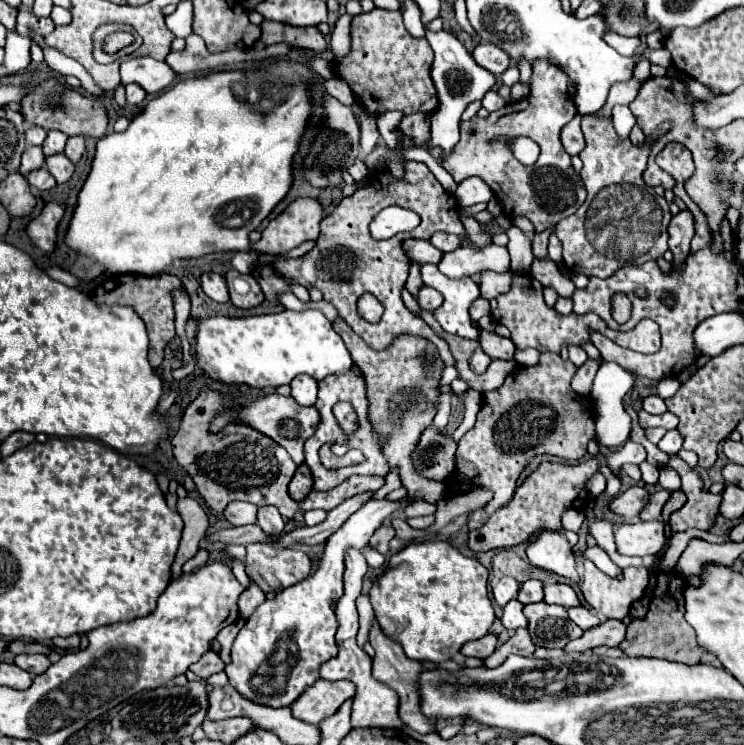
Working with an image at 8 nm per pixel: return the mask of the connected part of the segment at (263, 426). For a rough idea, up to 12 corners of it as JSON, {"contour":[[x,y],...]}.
{"contour":[[270,394],[222,410],[210,430],[230,422],[260,430],[296,464],[320,414],[292,396]]}

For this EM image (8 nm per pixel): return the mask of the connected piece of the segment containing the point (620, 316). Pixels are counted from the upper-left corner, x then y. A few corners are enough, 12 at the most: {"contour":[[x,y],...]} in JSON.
{"contour":[[624,294],[612,298],[616,322],[630,318],[630,300]]}

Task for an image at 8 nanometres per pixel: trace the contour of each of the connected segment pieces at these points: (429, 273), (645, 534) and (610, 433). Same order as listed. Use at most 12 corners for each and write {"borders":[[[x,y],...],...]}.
{"borders":[[[434,264],[422,280],[444,294],[434,312],[454,336],[478,340],[468,308],[480,296],[472,278],[448,280]],[[662,520],[622,524],[620,554],[654,556],[666,542]],[[602,362],[592,388],[598,444],[618,448],[632,420],[622,398],[636,374]]]}

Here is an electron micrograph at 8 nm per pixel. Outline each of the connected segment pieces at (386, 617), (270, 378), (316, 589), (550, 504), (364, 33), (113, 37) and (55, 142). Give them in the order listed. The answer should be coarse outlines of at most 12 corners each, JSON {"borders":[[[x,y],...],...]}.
{"borders":[[[442,540],[370,588],[384,634],[440,664],[488,634],[488,570]],[[320,310],[194,318],[212,382],[278,388],[352,358]],[[370,500],[310,578],[262,602],[232,644],[230,684],[282,708],[336,656],[344,552],[402,504]],[[600,456],[542,462],[510,504],[470,532],[474,552],[562,530]],[[400,12],[350,26],[334,58],[366,112],[438,110],[432,48]],[[116,32],[104,40],[102,48],[108,54],[130,46],[132,34]],[[48,130],[42,152],[46,156],[64,152],[66,134]]]}

